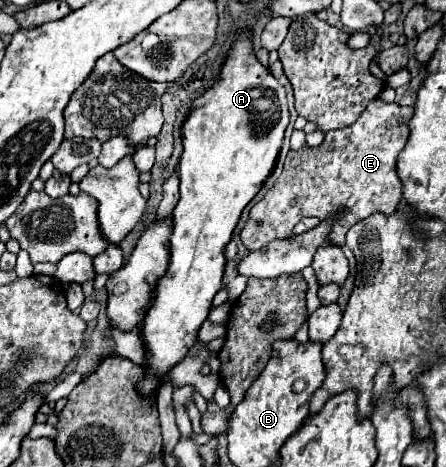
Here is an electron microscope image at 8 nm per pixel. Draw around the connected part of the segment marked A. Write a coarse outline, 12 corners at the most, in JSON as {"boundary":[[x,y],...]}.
{"boundary":[[237,30],[181,126],[171,264],[141,322],[159,390],[273,172],[285,90]]}

